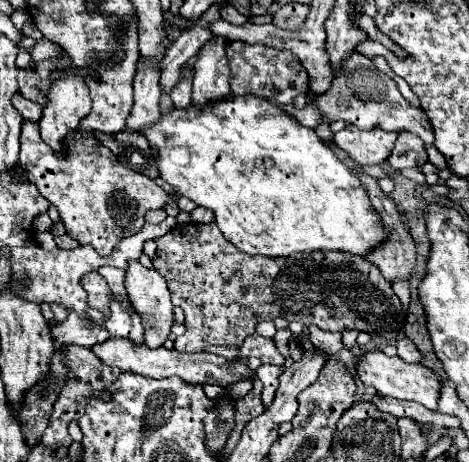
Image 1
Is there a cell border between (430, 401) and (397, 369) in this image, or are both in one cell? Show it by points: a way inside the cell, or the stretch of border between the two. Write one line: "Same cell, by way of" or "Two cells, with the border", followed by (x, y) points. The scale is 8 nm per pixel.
Same cell, by way of (411, 381), (401, 366)

